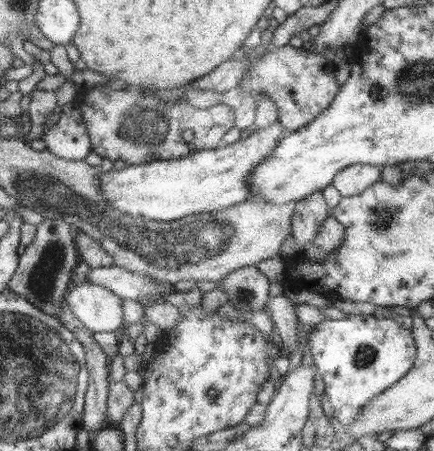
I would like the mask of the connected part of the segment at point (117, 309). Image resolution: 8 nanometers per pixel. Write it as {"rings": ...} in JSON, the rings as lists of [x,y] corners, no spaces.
{"rings":[[[84,281],[73,286],[67,301],[72,312],[94,332],[114,332],[125,329],[123,298],[108,287]]]}

